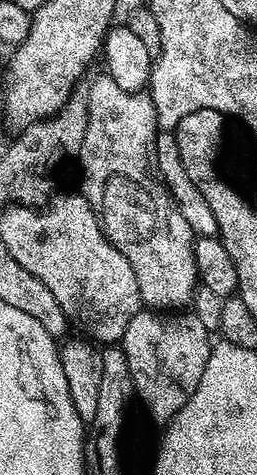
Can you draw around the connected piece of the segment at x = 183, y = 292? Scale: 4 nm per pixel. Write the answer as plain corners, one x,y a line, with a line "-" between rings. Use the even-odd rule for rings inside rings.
103,77
89,86
89,112
87,129
83,141
79,144
81,151
81,187
80,194
91,205
97,215
105,236
131,261
135,269
135,281
139,285
141,302
149,309
181,309
190,302
199,286
199,276
195,269
193,245
195,236
191,225
187,225
183,213
177,211
173,198
165,190
160,178
151,170
151,160
155,155
159,128
157,110
153,99
144,90
128,92
121,89
110,77

